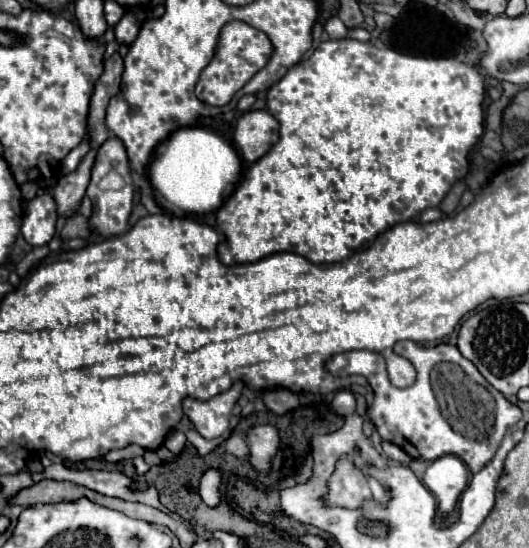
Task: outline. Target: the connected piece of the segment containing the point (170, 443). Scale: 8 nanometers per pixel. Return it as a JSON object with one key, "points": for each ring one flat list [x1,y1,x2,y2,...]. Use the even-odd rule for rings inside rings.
{"points":[[171,431,165,439,165,447,177,455,177,451,183,451,185,447,185,435,181,431]]}

